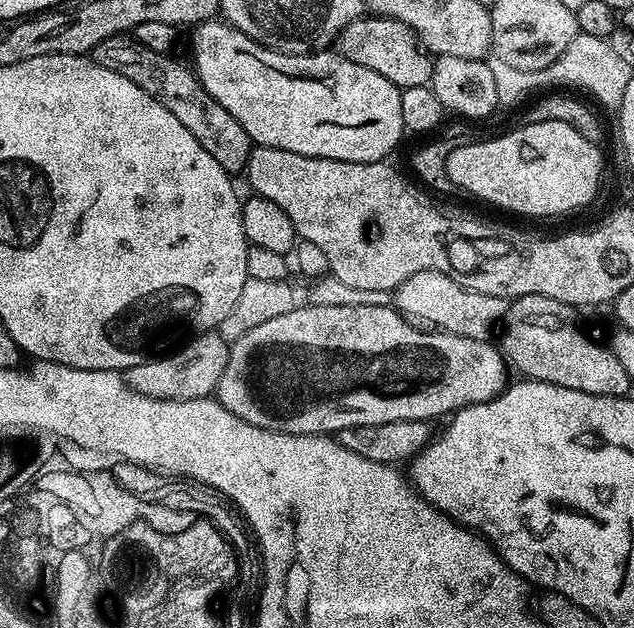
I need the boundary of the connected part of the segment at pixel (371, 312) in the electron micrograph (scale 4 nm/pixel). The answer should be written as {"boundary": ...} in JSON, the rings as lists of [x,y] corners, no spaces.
{"boundary":[[[295,305],[290,312],[283,313],[280,317],[275,317],[270,321],[261,322],[238,340],[230,343],[228,365],[224,367],[224,377],[220,377],[218,382],[216,398],[224,405],[224,409],[228,409],[248,425],[254,425],[260,429],[279,431],[289,435],[330,435],[343,431],[346,427],[359,427],[360,425],[375,427],[392,421],[431,421],[430,419],[438,419],[441,415],[449,417],[461,407],[494,399],[500,392],[505,391],[508,386],[506,371],[508,372],[508,367],[501,350],[495,344],[493,347],[490,341],[447,335],[437,329],[419,329],[393,306]]]}

